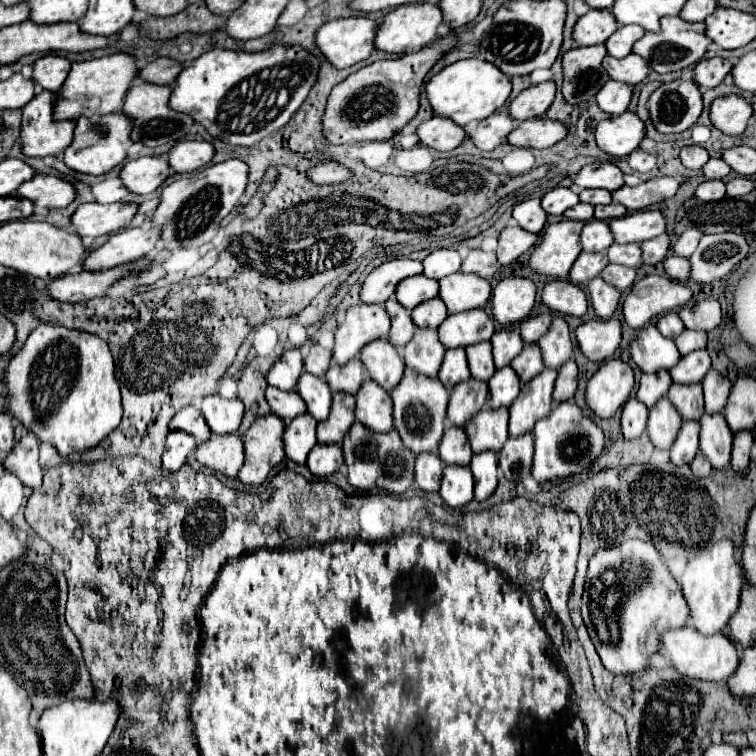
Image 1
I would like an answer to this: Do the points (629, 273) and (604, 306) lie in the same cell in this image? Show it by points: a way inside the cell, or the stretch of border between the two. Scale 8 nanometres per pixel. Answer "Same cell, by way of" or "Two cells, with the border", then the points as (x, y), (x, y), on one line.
Two cells, with the border (601, 275), (605, 279), (605, 282), (608, 282), (609, 284), (611, 284), (611, 286), (618, 288), (622, 293)

